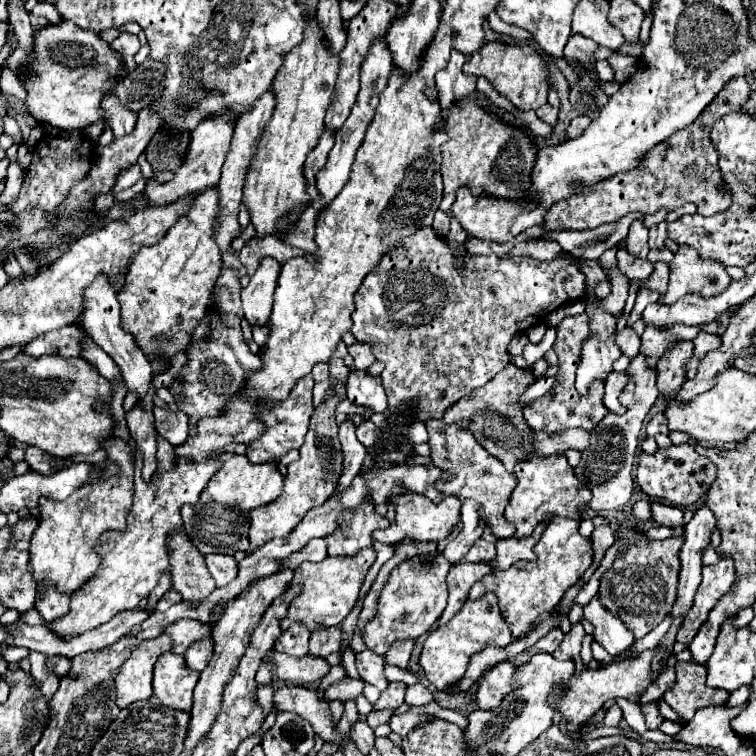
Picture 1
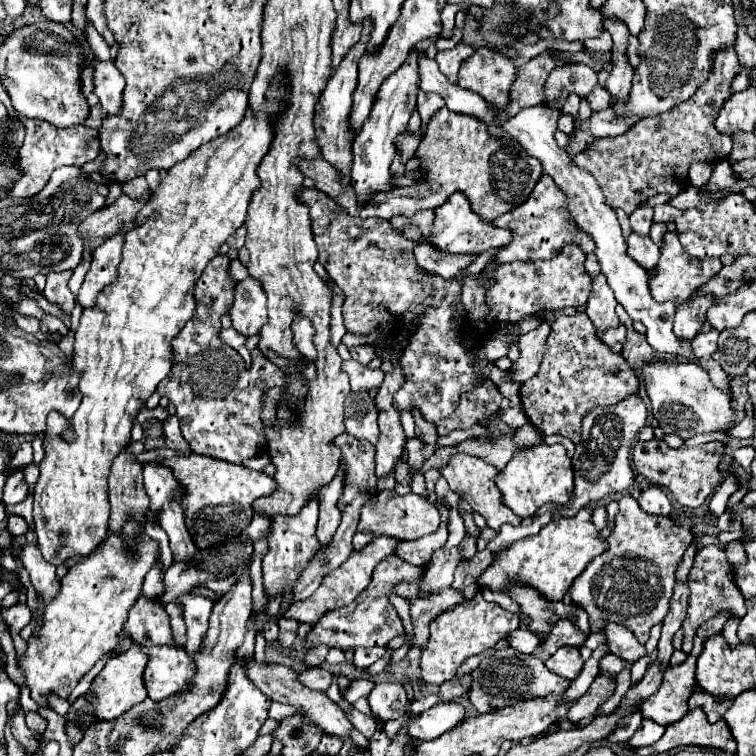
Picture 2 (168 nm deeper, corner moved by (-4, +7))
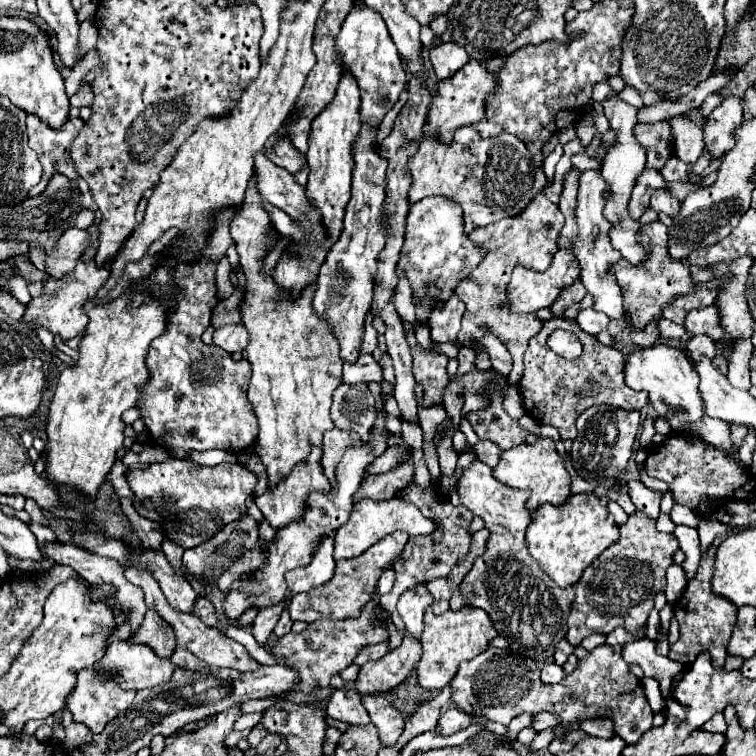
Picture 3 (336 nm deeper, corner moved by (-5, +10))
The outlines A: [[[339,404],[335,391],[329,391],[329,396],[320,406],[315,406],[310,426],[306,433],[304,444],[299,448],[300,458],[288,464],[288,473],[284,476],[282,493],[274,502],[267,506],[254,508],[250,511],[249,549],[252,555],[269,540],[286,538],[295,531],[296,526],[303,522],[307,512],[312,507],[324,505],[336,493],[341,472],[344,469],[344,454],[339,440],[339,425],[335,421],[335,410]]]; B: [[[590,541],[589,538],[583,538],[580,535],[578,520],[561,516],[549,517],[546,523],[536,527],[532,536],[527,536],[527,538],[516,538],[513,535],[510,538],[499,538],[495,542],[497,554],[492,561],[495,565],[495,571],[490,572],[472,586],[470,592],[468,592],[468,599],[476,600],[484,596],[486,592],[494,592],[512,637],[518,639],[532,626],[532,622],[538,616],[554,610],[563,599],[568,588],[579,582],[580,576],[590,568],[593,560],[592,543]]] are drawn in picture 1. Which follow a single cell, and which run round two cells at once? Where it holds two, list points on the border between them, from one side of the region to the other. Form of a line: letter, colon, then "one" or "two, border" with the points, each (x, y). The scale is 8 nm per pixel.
A: one
B: two, border (546, 523), (532, 548), (534, 556), (530, 560), (517, 559), (505, 569), (495, 570)

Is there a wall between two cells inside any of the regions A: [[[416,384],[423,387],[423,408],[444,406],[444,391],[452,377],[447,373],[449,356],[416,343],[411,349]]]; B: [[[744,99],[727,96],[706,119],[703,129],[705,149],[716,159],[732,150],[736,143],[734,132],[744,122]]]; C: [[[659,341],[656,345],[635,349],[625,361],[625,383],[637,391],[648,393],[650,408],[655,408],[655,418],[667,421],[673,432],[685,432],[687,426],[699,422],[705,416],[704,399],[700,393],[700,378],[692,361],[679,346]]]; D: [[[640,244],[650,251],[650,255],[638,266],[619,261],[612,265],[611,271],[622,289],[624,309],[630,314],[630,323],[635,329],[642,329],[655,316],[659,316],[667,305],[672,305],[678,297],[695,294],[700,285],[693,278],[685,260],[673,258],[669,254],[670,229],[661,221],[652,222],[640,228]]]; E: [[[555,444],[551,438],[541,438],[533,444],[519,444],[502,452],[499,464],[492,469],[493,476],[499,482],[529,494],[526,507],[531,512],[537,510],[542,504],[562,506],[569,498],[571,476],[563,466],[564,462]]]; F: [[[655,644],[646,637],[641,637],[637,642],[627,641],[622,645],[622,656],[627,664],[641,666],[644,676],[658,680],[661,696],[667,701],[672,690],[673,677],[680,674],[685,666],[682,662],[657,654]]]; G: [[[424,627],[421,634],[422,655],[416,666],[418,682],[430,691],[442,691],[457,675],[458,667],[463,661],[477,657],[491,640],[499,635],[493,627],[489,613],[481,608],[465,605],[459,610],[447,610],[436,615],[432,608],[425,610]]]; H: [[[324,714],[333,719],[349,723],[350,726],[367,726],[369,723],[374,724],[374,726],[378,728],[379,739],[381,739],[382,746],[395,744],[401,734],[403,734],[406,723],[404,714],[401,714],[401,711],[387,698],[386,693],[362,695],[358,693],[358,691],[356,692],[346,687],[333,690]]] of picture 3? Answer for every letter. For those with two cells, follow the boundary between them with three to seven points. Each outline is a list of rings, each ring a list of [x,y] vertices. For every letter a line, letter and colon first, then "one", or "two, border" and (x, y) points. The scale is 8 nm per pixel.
A: one
B: one
C: one
D: one
E: one
F: one
G: one
H: two, border (362, 695), (362, 706), (371, 722)

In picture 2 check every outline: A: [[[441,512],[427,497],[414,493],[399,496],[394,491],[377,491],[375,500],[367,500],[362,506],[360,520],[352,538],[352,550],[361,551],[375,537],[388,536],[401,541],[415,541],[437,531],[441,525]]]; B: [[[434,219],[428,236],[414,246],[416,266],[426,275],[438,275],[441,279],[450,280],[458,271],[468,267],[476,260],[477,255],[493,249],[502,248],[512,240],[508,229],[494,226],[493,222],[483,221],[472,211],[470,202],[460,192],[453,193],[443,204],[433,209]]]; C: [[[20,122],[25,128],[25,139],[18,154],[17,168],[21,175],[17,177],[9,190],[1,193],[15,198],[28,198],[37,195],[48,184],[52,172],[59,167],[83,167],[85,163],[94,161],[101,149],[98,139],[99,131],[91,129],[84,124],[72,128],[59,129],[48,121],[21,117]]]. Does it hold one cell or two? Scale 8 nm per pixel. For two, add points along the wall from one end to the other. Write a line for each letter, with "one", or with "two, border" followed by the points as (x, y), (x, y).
A: one
B: two, border (422, 241), (446, 253), (473, 254), (475, 256)
C: one

